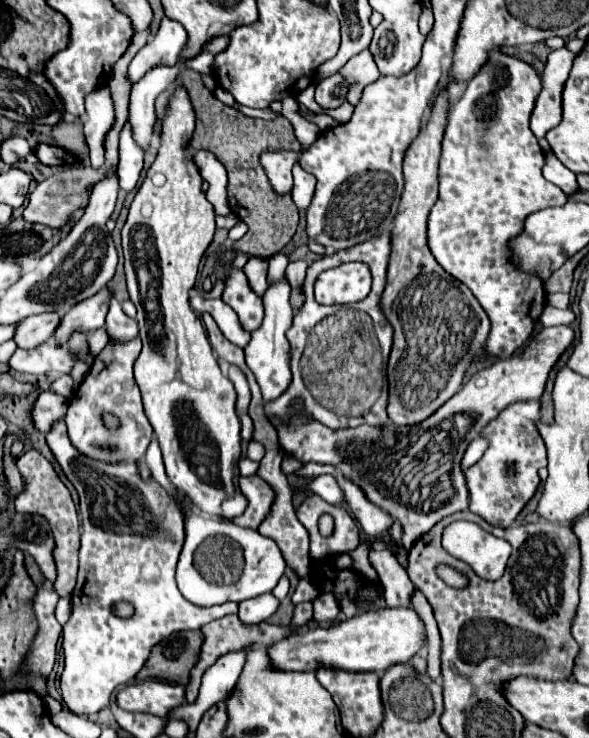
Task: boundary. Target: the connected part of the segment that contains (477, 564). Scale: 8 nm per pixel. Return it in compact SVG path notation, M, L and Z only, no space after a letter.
M453 522L443 530L443 548L467 562L483 580L499 580L511 556L511 544L473 522Z

